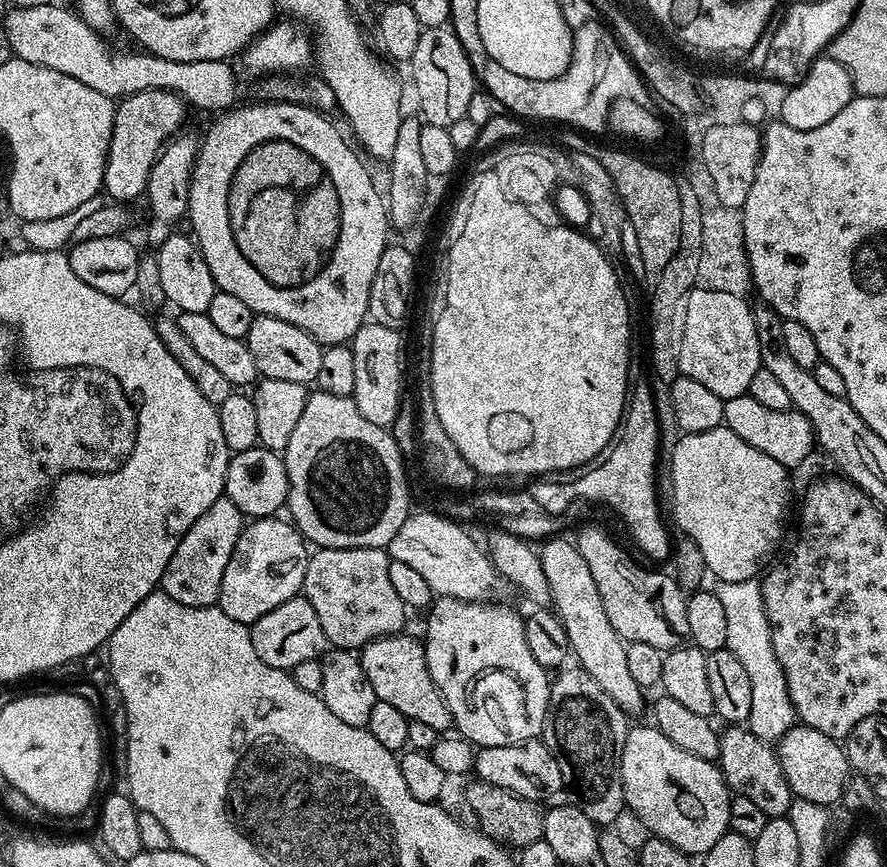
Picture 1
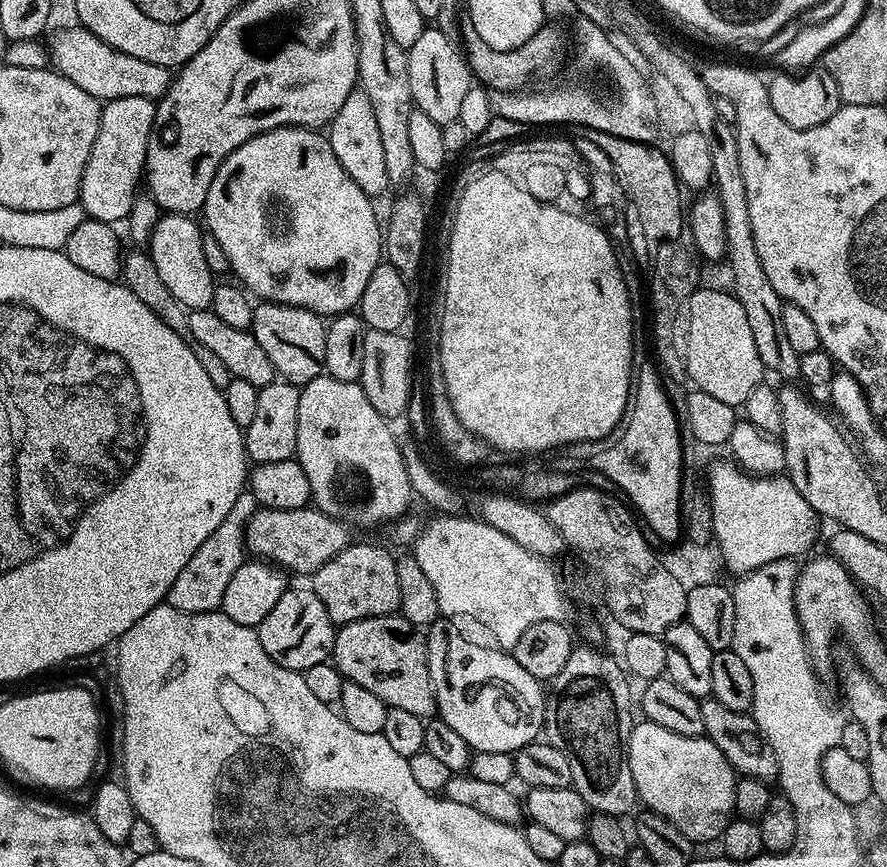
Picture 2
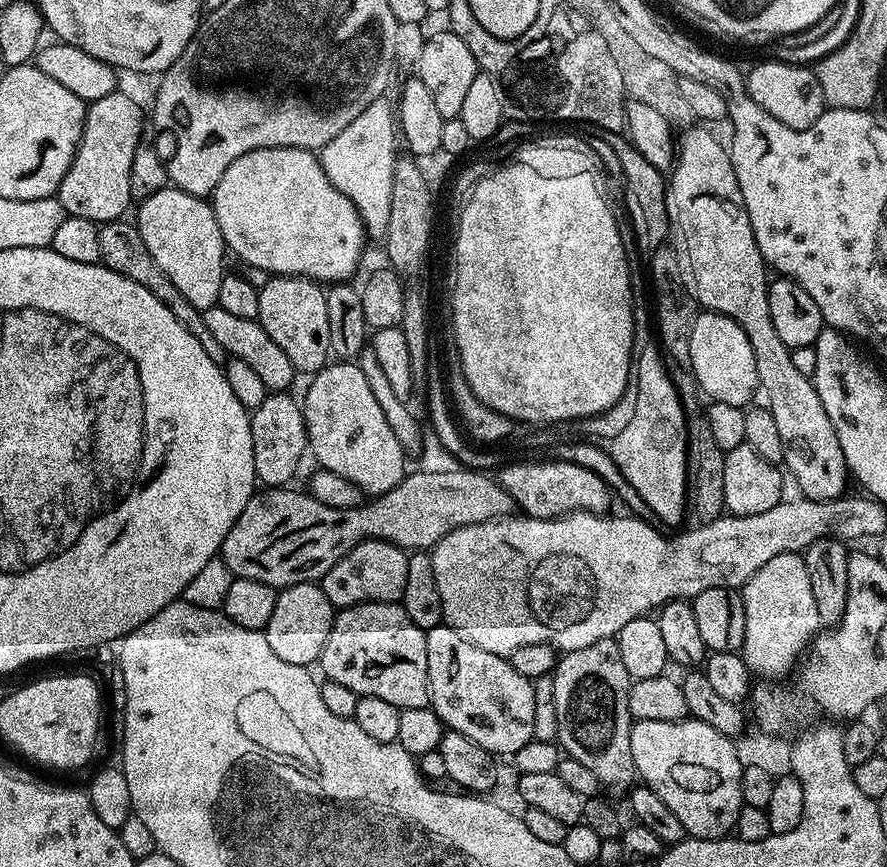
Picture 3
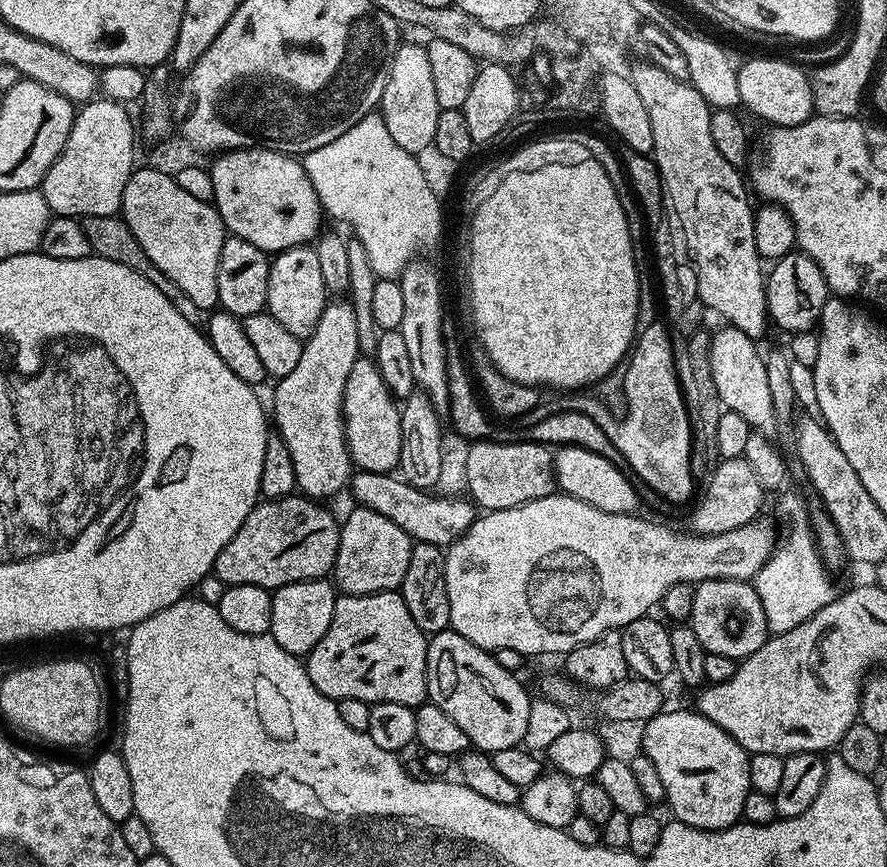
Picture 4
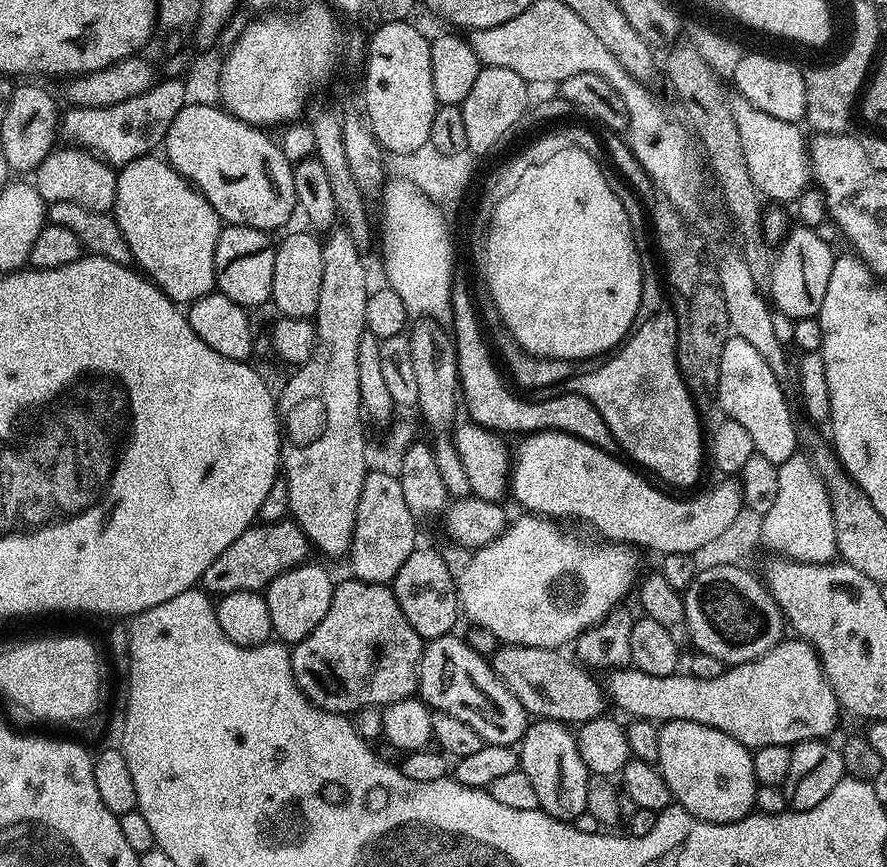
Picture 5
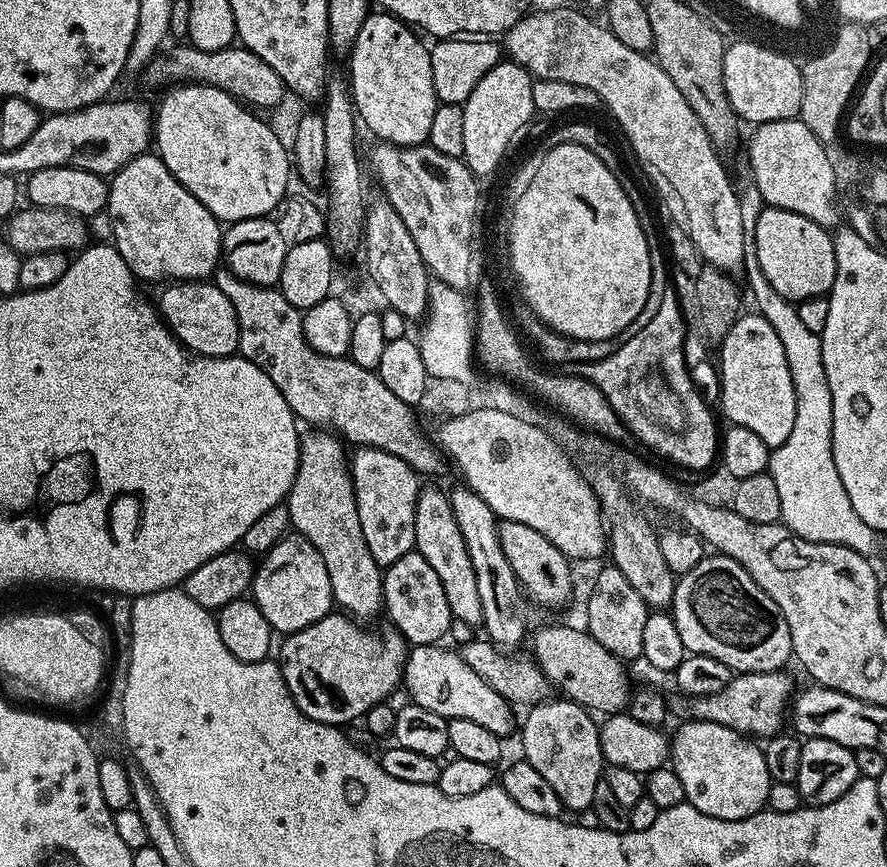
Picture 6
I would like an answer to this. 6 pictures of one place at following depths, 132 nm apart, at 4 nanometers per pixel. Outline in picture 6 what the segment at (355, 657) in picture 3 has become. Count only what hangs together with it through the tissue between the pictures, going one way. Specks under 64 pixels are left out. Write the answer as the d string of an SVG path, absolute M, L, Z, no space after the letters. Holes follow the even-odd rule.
M329 614L318 622L306 626L302 630L291 633L288 640L280 648L278 663L286 686L292 695L292 701L302 710L304 716L309 716L314 722L345 726L351 720L364 718L376 704L383 704L388 695L402 684L404 661L408 659L409 645L403 636L391 626L385 626L381 632L371 636L363 632L361 625L347 614Z

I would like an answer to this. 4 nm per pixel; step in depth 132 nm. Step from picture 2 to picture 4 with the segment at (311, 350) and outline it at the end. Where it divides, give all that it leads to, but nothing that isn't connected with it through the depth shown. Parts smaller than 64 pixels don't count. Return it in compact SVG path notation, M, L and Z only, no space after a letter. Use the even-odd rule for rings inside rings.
M299 244L271 257L266 311L278 322L282 322L290 334L301 338L314 334L318 318L322 318L322 310L329 303L330 293L323 282L315 247Z

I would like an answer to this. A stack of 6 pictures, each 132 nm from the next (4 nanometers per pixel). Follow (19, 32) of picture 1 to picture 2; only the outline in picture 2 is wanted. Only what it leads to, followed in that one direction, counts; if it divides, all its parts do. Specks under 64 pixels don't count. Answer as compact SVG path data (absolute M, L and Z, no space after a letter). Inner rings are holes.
M75 27L54 33L50 43L51 67L70 78L74 86L86 90L86 94L101 102L118 98L146 98L156 102L168 93L174 79L169 69L154 66L154 62L142 62L142 58L134 58L130 54L122 54L122 50L102 42L102 38L98 38L89 28Z

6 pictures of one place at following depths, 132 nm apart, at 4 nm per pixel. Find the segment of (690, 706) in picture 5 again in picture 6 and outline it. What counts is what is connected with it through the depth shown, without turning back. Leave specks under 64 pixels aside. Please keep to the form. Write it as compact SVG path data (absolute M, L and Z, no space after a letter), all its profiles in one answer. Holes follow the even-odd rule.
M548 624L536 632L532 640L531 655L534 657L538 667L544 671L549 683L556 689L561 688L563 695L580 704L582 707L591 710L593 713L604 712L603 714L620 714L628 707L630 699L630 687L628 688L628 672L625 661L618 659L602 642L598 642L583 627L571 628L568 624ZM787 671L775 672L742 672L733 675L732 681L713 696L698 696L691 701L691 715L698 720L718 722L722 726L732 728L736 732L753 734L757 732L760 738L775 736L781 731L780 723L785 723L786 709L794 696L792 680Z

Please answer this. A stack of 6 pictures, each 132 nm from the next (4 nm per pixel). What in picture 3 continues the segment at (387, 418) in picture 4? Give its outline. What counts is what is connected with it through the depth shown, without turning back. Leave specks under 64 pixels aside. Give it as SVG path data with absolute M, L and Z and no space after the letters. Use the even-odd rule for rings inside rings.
M350 360L330 362L309 380L312 381L308 384L308 393L302 396L302 407L308 431L308 446L311 455L316 455L315 463L338 474L338 478L346 478L346 482L354 482L354 486L358 486L364 494L388 492L398 486L398 482L406 475L406 453L387 425L382 408L375 401L370 384L360 366Z

